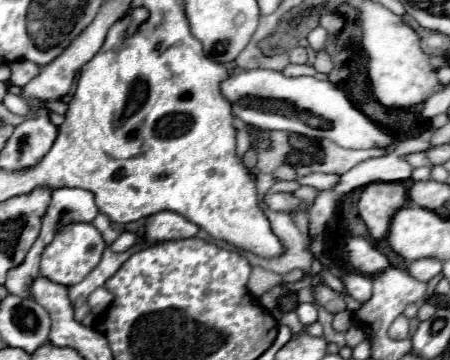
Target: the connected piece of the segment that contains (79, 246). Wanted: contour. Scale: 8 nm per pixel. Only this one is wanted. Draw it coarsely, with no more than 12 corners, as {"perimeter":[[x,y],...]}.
{"perimeter":[[67,224],[43,250],[41,276],[63,286],[99,264],[93,224]]}

